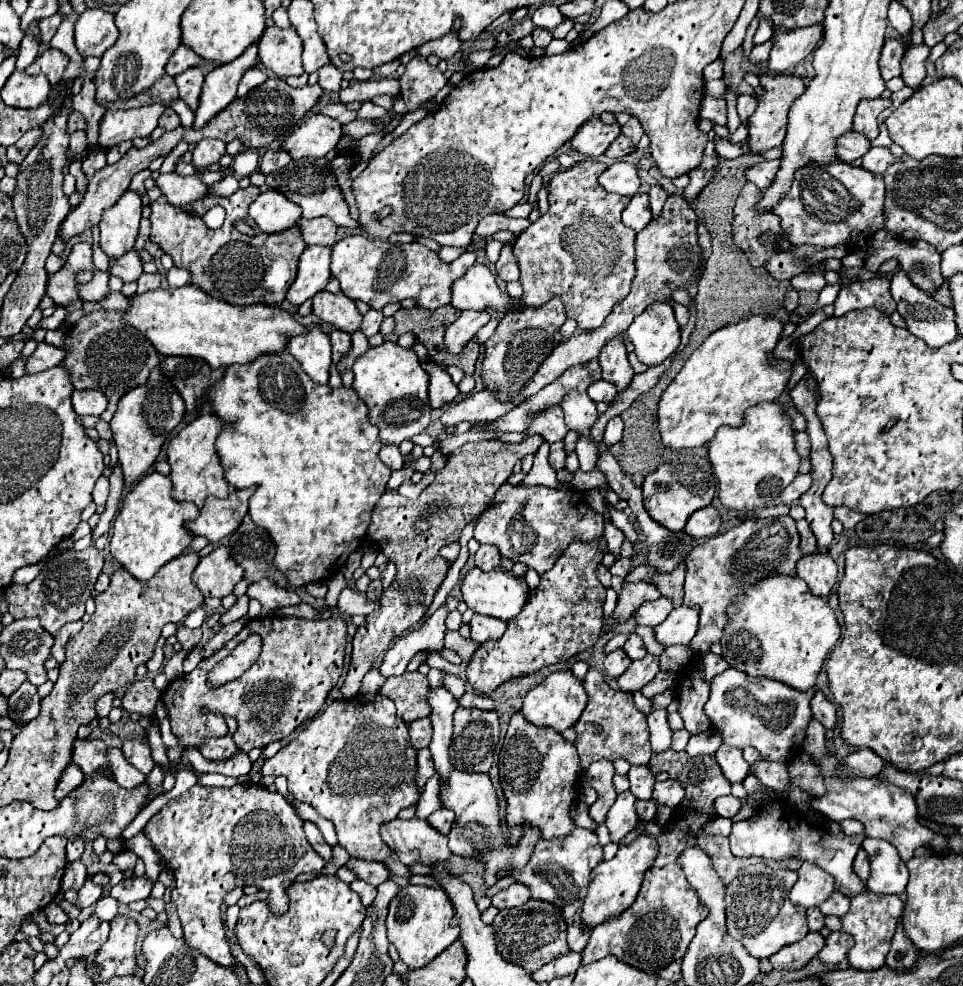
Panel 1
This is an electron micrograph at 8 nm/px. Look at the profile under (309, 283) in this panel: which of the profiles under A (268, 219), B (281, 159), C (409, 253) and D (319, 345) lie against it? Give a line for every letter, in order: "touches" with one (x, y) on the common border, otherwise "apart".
A: apart
B: apart
C: touches (329, 263)
D: apart

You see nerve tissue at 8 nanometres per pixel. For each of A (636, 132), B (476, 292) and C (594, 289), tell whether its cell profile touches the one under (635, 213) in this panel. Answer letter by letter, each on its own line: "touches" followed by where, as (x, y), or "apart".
A: apart
B: apart
C: touches (623, 222)

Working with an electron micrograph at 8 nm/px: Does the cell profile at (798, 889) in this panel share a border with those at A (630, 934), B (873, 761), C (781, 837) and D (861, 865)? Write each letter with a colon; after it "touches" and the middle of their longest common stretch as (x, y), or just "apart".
A: apart
B: apart
C: touches (822, 869)
D: apart

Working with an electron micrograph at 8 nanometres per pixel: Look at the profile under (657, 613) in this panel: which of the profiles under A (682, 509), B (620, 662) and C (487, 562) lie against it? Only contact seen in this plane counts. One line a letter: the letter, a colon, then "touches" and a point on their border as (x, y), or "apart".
A: apart
B: apart
C: apart

